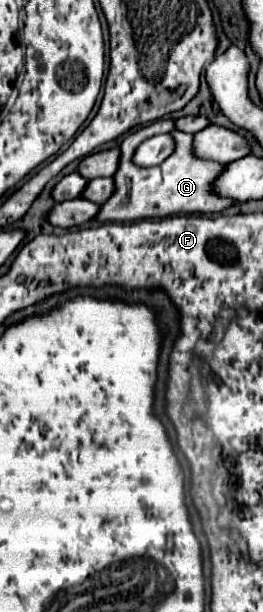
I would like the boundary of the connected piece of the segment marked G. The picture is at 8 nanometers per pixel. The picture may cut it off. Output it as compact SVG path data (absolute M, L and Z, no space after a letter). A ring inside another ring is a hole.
M164 118L156 120L152 124L142 126L138 132L126 136L120 144L122 158L120 168L114 176L116 190L110 196L108 202L102 204L100 214L96 216L96 222L136 222L136 220L152 220L152 218L168 218L174 214L220 214L240 202L230 202L230 198L218 198L214 194L214 178L226 170L226 164L210 162L204 158L198 158L194 154L194 136L186 132L172 132L174 120ZM172 132L176 140L176 150L170 158L166 158L160 166L154 168L140 168L132 162L132 156L136 148L150 136Z

